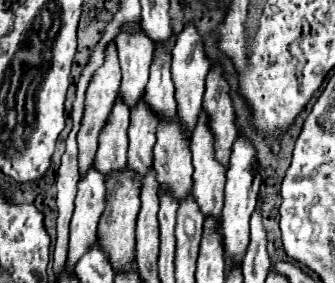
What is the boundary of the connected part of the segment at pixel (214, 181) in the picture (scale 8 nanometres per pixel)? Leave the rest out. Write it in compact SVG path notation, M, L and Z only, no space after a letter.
M200 112L200 120L192 132L192 164L194 164L194 188L192 194L204 216L220 216L224 204L226 168L216 160L212 132L208 128L208 116Z

